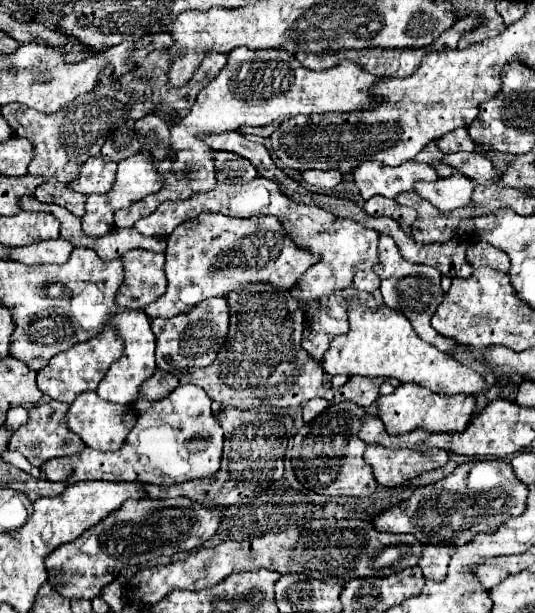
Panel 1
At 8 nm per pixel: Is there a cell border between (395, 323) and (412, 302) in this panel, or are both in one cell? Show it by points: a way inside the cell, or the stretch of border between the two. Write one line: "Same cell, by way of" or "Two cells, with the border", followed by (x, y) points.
Two cells, with the border (385, 304), (404, 314), (410, 320), (414, 331), (420, 339), (431, 343), (442, 353), (454, 356)

